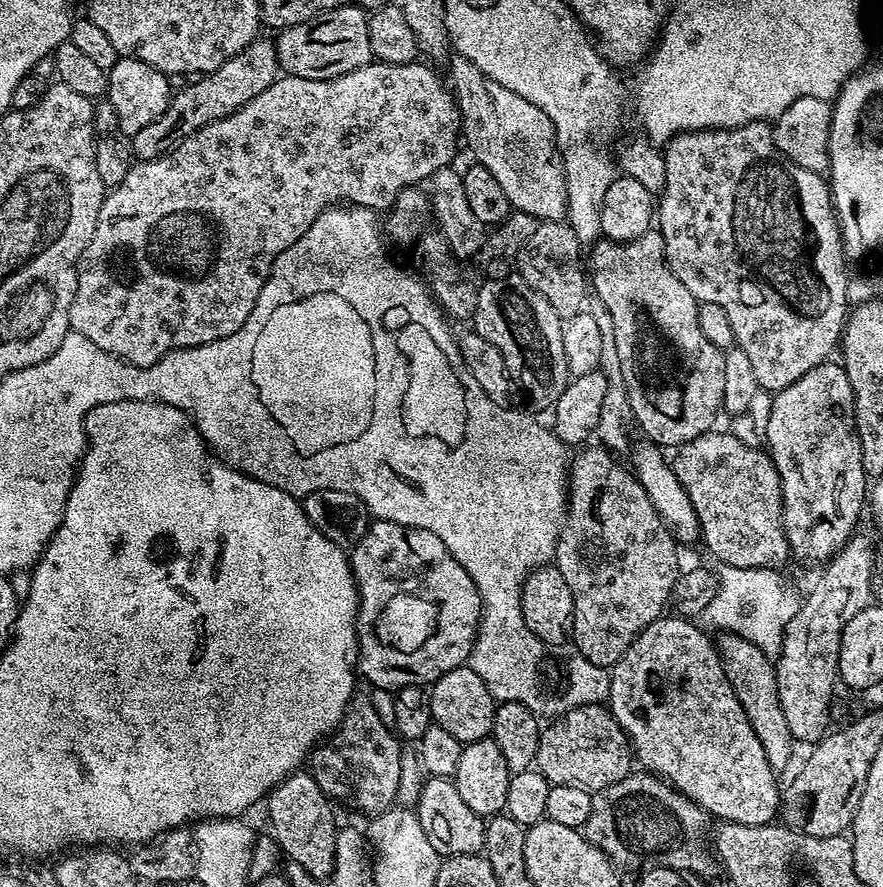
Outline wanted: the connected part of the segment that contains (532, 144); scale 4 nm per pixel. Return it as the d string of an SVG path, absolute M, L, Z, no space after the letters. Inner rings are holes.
M453 55L448 62L456 106L460 109L462 136L476 155L475 163L486 166L494 174L515 211L535 216L541 222L564 220L568 215L566 178L560 163L556 127L550 118L534 102L526 102L514 90L498 86L494 78L479 72L465 56Z

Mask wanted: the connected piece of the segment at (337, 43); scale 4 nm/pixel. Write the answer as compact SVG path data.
M349 2L346 6L320 12L289 28L279 29L277 36L280 37L275 37L274 43L280 72L294 78L329 80L373 63L368 18L369 13L365 9L359 8L355 2Z

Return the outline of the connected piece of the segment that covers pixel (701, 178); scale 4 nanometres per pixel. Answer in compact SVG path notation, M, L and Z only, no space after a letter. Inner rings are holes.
M762 120L737 128L706 128L699 132L680 132L667 141L663 154L666 182L664 189L658 193L658 231L664 239L668 264L674 270L678 282L682 282L682 286L686 286L686 290L690 290L690 294L694 294L700 304L722 306L722 310L726 310L726 318L730 318L730 326L734 326L735 347L744 350L750 358L758 388L771 394L781 392L786 386L790 386L790 382L798 382L802 374L814 370L814 366L825 363L835 348L837 351L850 311L846 292L850 272L844 269L844 238L840 233L840 219L836 217L836 208L832 205L829 181L819 172L802 170L802 166L790 162L776 144L773 125Z

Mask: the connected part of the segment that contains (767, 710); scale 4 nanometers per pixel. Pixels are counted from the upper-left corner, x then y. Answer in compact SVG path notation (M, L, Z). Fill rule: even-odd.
M720 632L715 641L716 651L724 664L724 673L738 698L742 702L742 710L746 710L746 718L750 726L754 726L754 734L758 742L762 742L762 750L766 750L766 762L770 762L772 771L780 774L792 760L794 741L790 734L790 726L786 726L786 714L782 714L782 702L778 702L778 678L775 663L769 653L763 652L754 642L742 638L733 632Z

